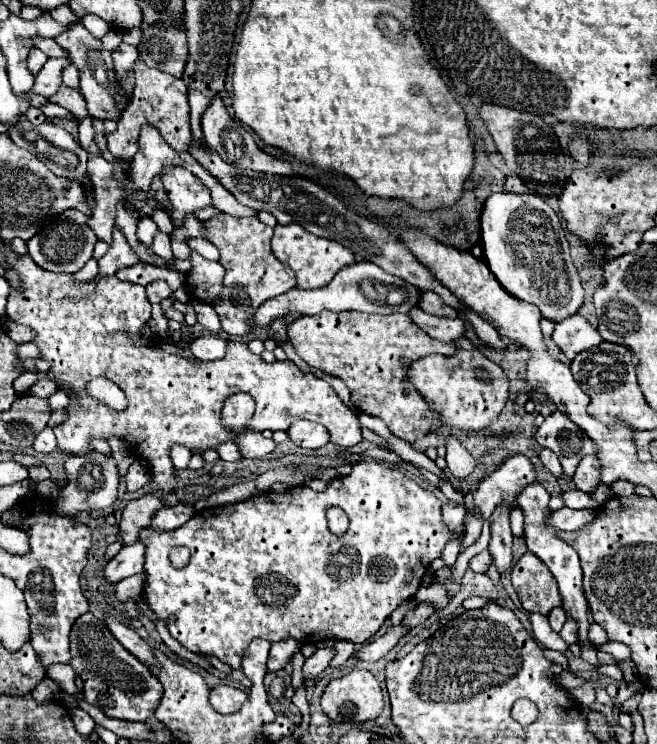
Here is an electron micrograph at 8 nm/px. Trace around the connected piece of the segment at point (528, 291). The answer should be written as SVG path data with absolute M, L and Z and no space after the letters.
M496 192L486 200L480 222L486 264L508 294L538 306L540 316L552 322L566 320L582 308L584 288L570 258L566 232L544 198Z

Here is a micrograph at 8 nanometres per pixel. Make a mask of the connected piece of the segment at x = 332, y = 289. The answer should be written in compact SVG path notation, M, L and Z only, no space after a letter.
M354 262L346 268L342 268L328 286L316 288L316 290L302 290L292 288L290 292L284 292L276 298L266 300L252 316L252 330L270 326L274 320L284 318L288 314L302 314L312 316L324 310L340 312L340 310L356 310L356 312L372 312L372 314L394 314L394 312L410 312L410 308L418 306L420 290L412 284L404 284L404 280L386 274L380 266L368 264L368 262Z

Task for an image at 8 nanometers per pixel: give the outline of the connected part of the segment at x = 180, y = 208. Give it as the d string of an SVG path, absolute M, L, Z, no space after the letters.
M170 166L162 170L160 178L168 194L168 200L174 206L174 218L172 218L174 226L180 226L186 212L210 206L212 198L208 196L208 190L204 190L204 184L200 184L200 180L196 180L196 176L190 170L180 166Z

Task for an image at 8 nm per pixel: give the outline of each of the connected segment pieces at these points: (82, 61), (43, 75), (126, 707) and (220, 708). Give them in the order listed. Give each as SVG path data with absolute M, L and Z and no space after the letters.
M82 22L70 24L62 34L56 36L56 42L68 52L68 60L80 72L80 92L88 104L88 114L92 118L116 118L116 74L112 74L112 56L102 46L98 38L94 38Z
M48 58L36 76L34 92L42 96L52 96L62 86L62 70L68 64L70 62L66 58Z
M86 612L76 620L70 632L72 668L84 680L84 698L96 704L106 716L122 720L148 720L154 716L164 688L156 676L150 674L140 660L136 660L106 628L104 622L96 620L92 612Z
M220 684L220 686L210 690L210 704L212 704L212 708L216 712L224 714L224 716L238 712L246 698L248 698L246 692L242 692L238 688L232 688L232 686L226 686L226 684Z

